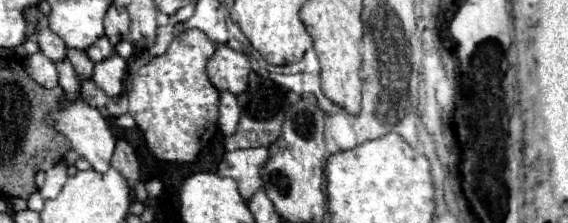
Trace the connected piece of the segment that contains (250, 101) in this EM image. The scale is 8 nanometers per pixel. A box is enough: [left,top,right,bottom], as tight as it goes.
[224,74,288,150]

